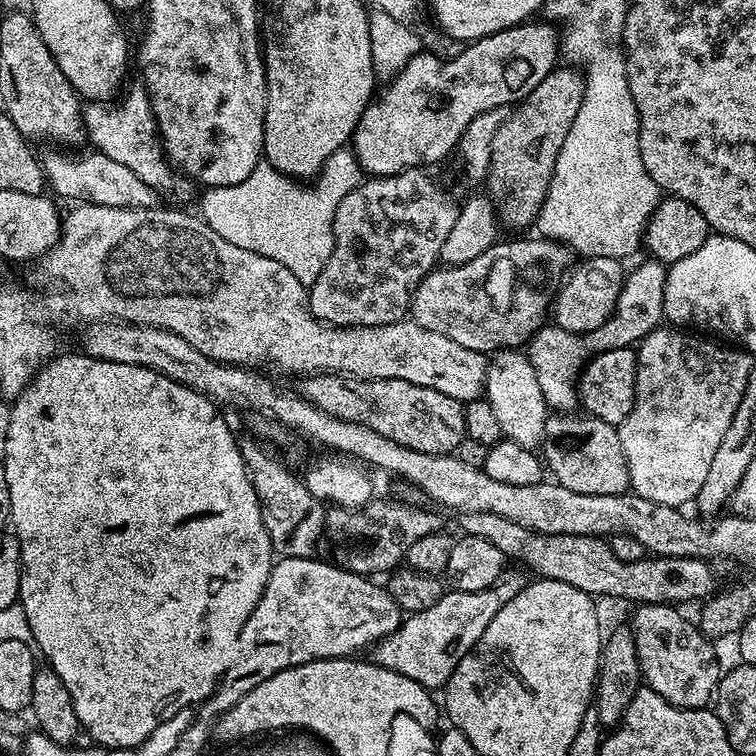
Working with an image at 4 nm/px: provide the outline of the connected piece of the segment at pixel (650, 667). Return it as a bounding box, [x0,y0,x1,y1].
[631,604,722,708]

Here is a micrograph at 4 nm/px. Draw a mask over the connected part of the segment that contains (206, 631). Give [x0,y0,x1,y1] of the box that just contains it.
[2,350,274,750]

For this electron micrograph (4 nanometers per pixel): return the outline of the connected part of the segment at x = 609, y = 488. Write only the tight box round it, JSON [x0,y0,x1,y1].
[542,411,630,495]

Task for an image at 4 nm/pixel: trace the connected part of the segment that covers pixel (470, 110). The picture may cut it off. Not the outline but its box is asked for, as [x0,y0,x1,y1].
[350,22,561,177]

